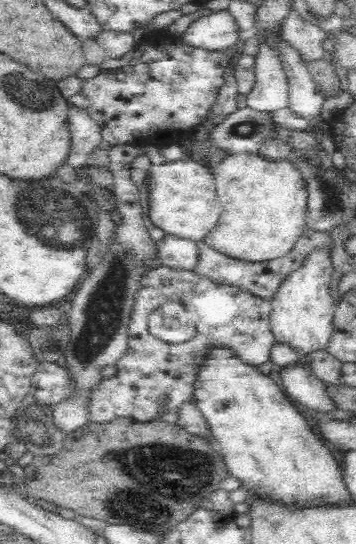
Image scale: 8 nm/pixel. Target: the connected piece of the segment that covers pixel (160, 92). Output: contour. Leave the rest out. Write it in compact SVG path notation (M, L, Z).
M151 32L146 35L139 44L136 45L135 53L133 53L133 59L129 59L123 67L117 69L109 69L109 71L100 71L95 77L82 80L81 89L79 93L75 93L74 96L66 98L66 100L77 109L84 113L97 124L99 135L101 140L105 143L110 143L111 146L114 145L135 145L135 146L145 146L149 145L164 145L170 144L171 142L179 141L187 136L194 133L197 125L206 121L207 115L209 113L209 108L216 102L217 96L219 95L219 89L225 83L225 75L227 67L229 67L231 61L229 59L229 53L227 51L211 51L202 47L195 47L189 44L185 44L181 37L174 37L169 34L169 32Z

